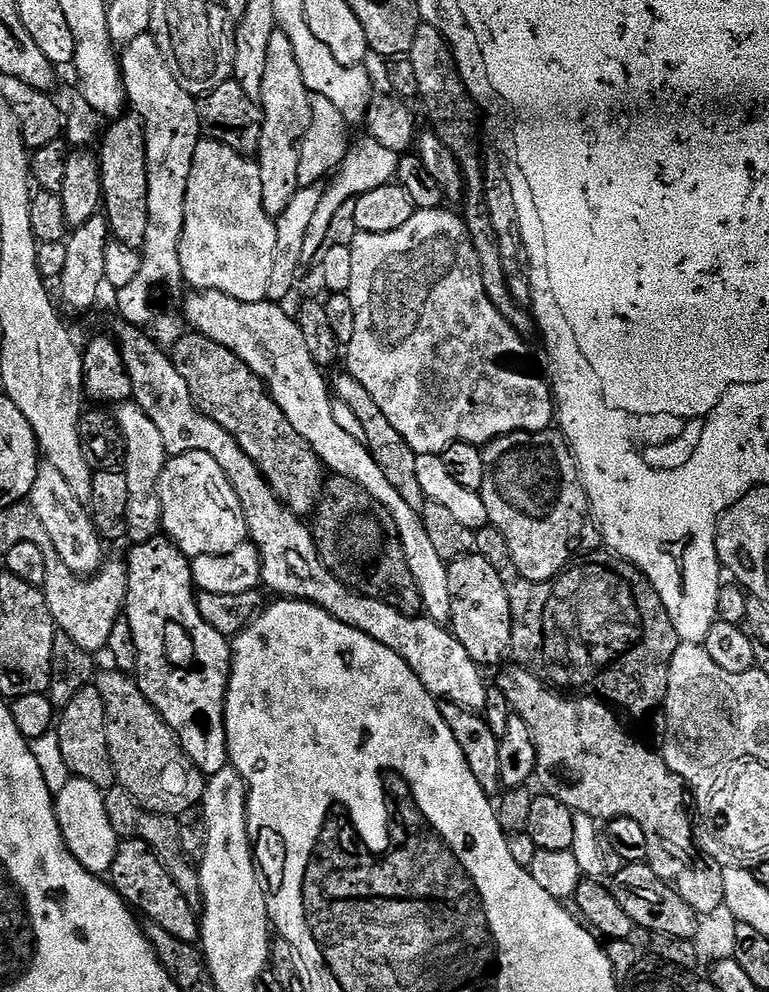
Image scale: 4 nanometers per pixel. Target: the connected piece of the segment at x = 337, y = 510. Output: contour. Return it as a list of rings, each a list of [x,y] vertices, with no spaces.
[[[329,475],[310,520],[312,537],[324,565],[345,586],[394,606],[403,616],[421,615],[420,591],[406,566],[406,554],[388,513],[345,476]]]

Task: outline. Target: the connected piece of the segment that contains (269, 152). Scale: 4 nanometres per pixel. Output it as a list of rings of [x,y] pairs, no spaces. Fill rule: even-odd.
[[[278,30],[270,38],[270,54],[266,58],[266,74],[260,87],[264,125],[258,163],[262,174],[262,206],[266,214],[277,218],[283,214],[294,198],[298,182],[298,158],[300,143],[304,141],[306,130],[310,126],[312,113],[312,96],[303,81],[302,70],[299,69],[294,46],[284,31]]]

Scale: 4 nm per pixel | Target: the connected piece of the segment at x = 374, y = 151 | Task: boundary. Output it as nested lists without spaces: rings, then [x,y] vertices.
[[[364,136],[358,141],[355,139],[349,145],[346,158],[323,189],[320,203],[313,215],[313,219],[311,219],[311,223],[309,223],[302,249],[301,260],[304,264],[317,261],[319,254],[329,241],[330,230],[340,210],[347,203],[349,205],[362,194],[369,193],[370,190],[377,189],[378,186],[391,183],[397,177],[399,159],[400,156],[397,153],[389,150],[371,136]]]

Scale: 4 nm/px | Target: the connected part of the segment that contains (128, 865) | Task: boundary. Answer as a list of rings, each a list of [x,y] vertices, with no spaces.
[[[120,840],[116,846],[110,883],[129,908],[135,910],[145,921],[162,926],[166,934],[187,944],[196,944],[200,938],[200,918],[193,901],[187,900],[178,890],[174,878],[156,856],[156,852],[141,840]]]

